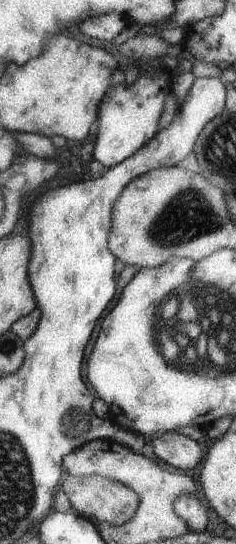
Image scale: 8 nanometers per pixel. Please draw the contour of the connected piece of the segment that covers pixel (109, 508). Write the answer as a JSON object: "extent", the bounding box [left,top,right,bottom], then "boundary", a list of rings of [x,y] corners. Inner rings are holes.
{"extent":[59,475,139,525],"boundary":[[[68,475],[60,484],[59,490],[67,496],[71,510],[84,518],[88,518],[93,523],[121,525],[135,513],[139,503],[139,496],[131,488],[100,475],[83,477]]]}

